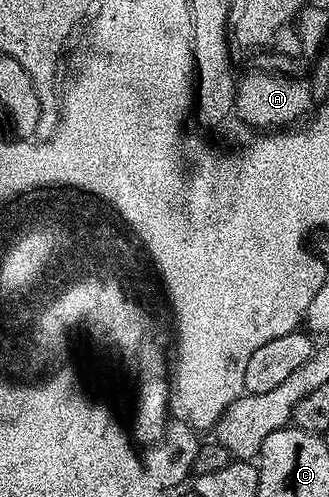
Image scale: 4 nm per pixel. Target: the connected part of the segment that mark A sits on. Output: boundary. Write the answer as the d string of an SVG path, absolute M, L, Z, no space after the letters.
M274 50L272 58L266 58L258 66L266 66L266 74L253 74L251 79L243 79L237 83L235 115L240 115L242 123L249 124L252 128L260 128L256 130L284 130L303 121L313 111L312 88L308 84L300 85L298 62L284 60L284 54Z

